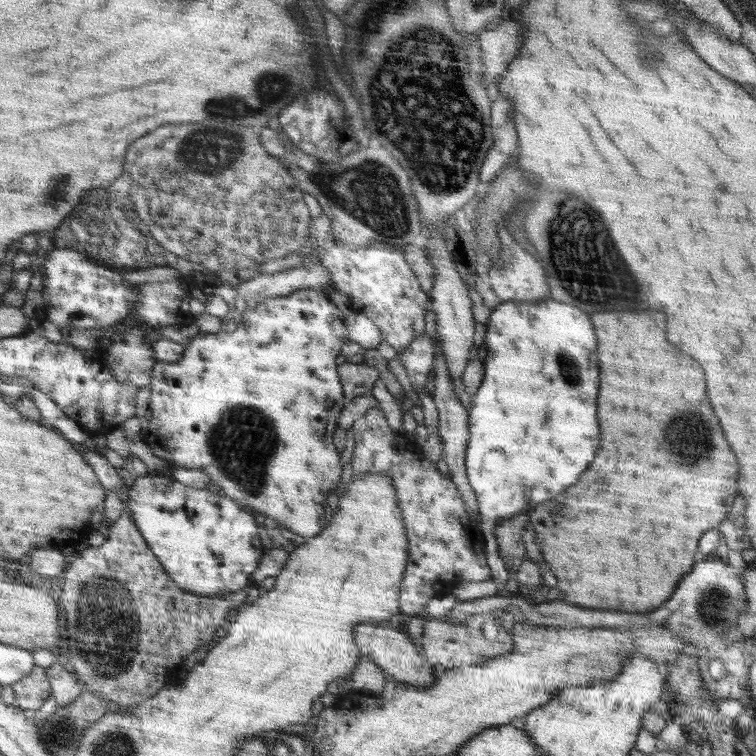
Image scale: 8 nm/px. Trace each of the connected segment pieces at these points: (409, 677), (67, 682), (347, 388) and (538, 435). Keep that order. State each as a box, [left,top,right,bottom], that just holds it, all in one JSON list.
[[354,623,437,687],[45,662,86,707],[340,362,379,402],[465,300,600,587]]

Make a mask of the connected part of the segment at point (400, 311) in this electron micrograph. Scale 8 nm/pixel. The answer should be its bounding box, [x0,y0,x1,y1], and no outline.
[319,243,430,354]

